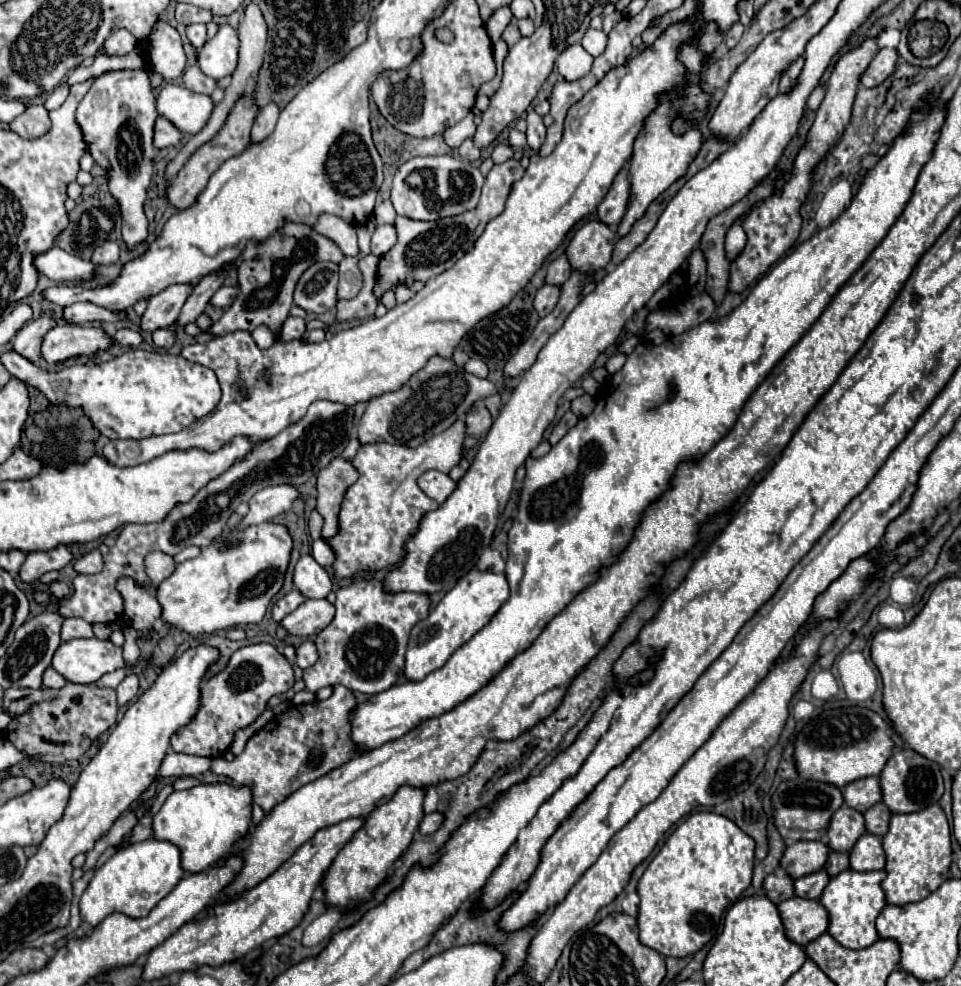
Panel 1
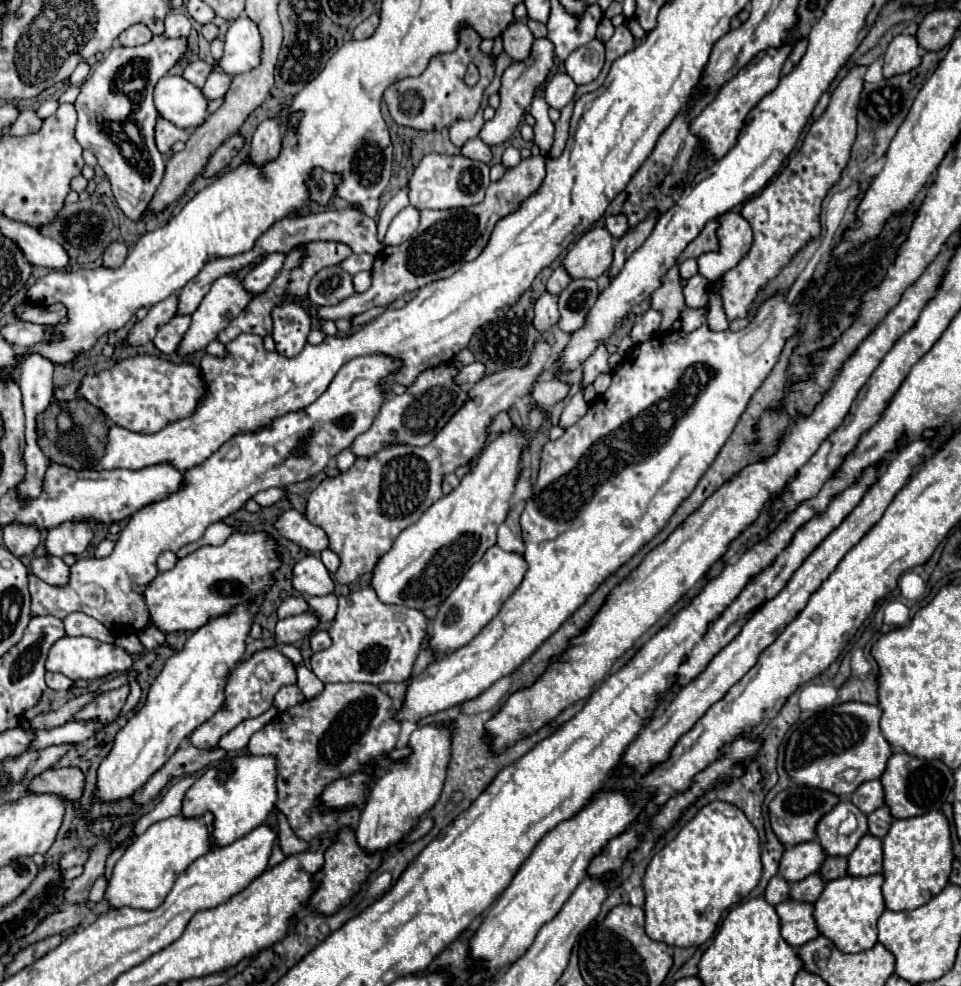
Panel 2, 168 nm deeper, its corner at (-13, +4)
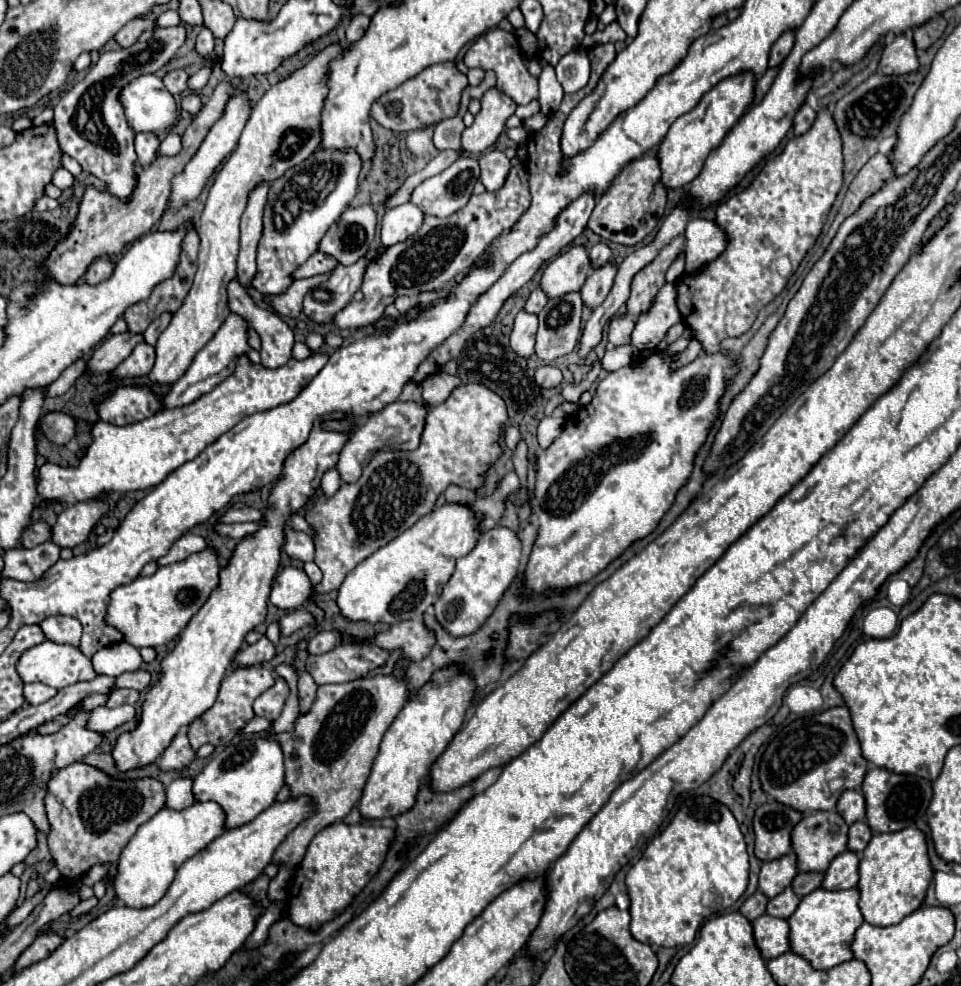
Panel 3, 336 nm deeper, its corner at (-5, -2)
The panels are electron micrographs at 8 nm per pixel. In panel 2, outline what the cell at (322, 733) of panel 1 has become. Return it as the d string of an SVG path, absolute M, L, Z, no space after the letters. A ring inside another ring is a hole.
M326 684L320 696L278 714L250 738L250 754L274 754L278 758L276 808L288 816L298 838L306 842L318 840L336 824L342 810L328 808L320 802L320 794L332 780L364 770L370 778L368 786L376 782L378 772L386 766L386 756L398 742L400 722L396 720L396 712L392 698L376 684Z

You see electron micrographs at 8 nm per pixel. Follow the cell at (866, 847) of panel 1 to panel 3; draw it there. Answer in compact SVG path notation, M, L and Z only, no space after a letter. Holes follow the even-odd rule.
M852 850L842 852L840 856L836 856L830 864L830 868L824 874L824 882L822 888L828 890L846 890L846 888L856 888L858 884L858 864L860 864L860 856Z

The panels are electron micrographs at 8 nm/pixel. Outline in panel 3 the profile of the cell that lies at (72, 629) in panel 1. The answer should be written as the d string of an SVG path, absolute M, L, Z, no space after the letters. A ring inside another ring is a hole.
M50 616L40 624L40 628L44 636L52 642L80 646L82 628L80 628L80 622L72 616Z

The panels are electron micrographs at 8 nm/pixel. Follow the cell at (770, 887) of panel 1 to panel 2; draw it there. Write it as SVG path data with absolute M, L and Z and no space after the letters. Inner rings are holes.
M774 876L774 878L768 882L768 886L766 886L764 900L766 900L768 904L776 906L776 904L788 900L788 892L790 892L788 882L784 882L784 878L780 878L780 876Z

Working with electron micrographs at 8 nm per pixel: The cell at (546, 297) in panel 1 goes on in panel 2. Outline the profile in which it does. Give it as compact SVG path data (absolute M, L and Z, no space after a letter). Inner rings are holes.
M544 292L534 304L534 328L538 332L548 332L554 328L558 318L558 296Z

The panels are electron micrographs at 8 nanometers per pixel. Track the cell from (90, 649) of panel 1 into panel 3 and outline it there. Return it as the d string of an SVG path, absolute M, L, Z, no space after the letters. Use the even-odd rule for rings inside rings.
M50 640L26 650L22 654L22 658L18 660L18 672L20 672L20 678L24 682L42 682L42 684L48 684L48 686L58 688L58 690L64 686L76 684L76 682L94 680L98 676L96 670L92 668L92 660L88 656L84 656L84 652L80 652L80 648L56 644Z

